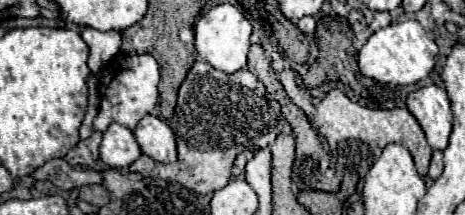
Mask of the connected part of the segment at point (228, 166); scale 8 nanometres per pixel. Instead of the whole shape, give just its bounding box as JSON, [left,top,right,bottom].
[128,61,286,195]

